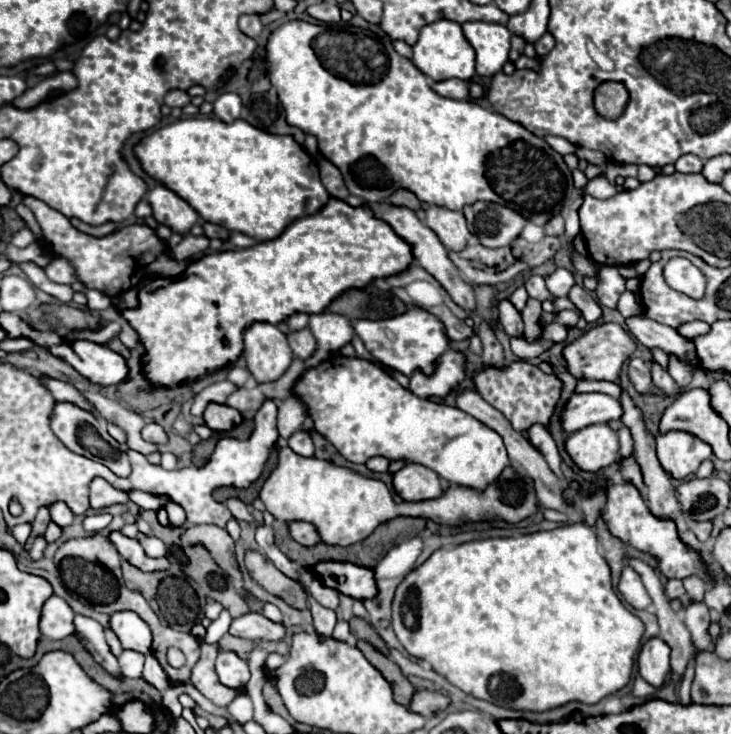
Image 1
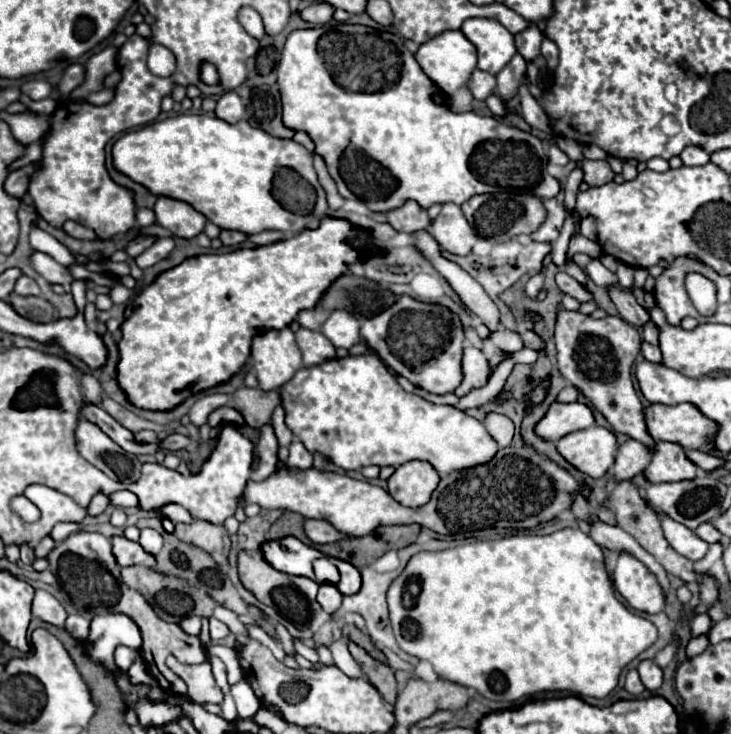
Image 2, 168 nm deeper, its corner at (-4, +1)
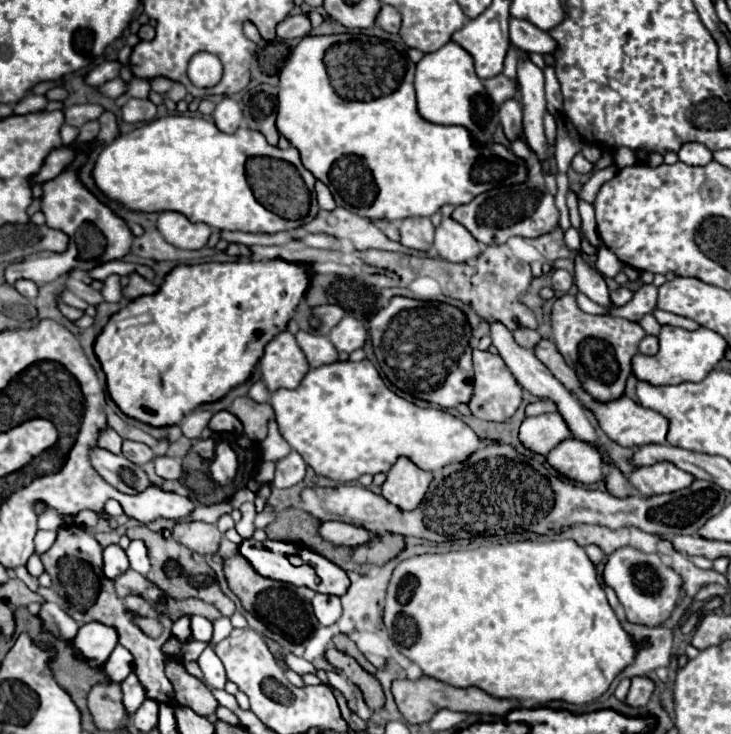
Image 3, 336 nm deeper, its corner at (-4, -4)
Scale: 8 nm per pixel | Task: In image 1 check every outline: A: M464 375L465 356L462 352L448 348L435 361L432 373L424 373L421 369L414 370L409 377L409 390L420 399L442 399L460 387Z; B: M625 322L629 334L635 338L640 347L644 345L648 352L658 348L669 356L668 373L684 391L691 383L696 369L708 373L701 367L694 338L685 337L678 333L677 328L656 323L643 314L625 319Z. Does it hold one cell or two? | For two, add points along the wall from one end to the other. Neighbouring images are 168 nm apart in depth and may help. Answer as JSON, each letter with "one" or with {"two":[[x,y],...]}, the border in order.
{"A":"one","B":{"two":[[669,356],[675,356],[696,368]]}}

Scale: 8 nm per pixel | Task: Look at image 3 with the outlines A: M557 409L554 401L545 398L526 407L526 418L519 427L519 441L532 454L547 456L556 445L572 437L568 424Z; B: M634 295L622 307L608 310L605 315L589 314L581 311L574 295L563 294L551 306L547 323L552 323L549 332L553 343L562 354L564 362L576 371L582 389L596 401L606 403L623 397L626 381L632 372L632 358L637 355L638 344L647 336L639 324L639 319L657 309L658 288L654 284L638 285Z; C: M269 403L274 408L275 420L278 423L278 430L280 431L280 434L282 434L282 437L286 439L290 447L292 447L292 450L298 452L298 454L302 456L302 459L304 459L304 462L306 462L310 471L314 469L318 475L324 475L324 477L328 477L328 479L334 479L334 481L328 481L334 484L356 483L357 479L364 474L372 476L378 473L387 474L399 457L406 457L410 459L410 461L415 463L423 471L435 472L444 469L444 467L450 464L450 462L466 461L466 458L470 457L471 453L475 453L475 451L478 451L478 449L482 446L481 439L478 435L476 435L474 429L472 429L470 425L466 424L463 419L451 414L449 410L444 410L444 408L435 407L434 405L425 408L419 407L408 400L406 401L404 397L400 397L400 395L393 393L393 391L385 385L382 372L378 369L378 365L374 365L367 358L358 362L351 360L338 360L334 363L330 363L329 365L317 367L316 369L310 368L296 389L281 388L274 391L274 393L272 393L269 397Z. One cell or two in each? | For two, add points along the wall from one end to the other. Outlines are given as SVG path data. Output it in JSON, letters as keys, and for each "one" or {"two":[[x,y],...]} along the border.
{"A":{"two":[[556,412],[549,411],[526,416]]},"B":{"two":[[606,314],[622,317],[638,322]]},"C":"one"}

